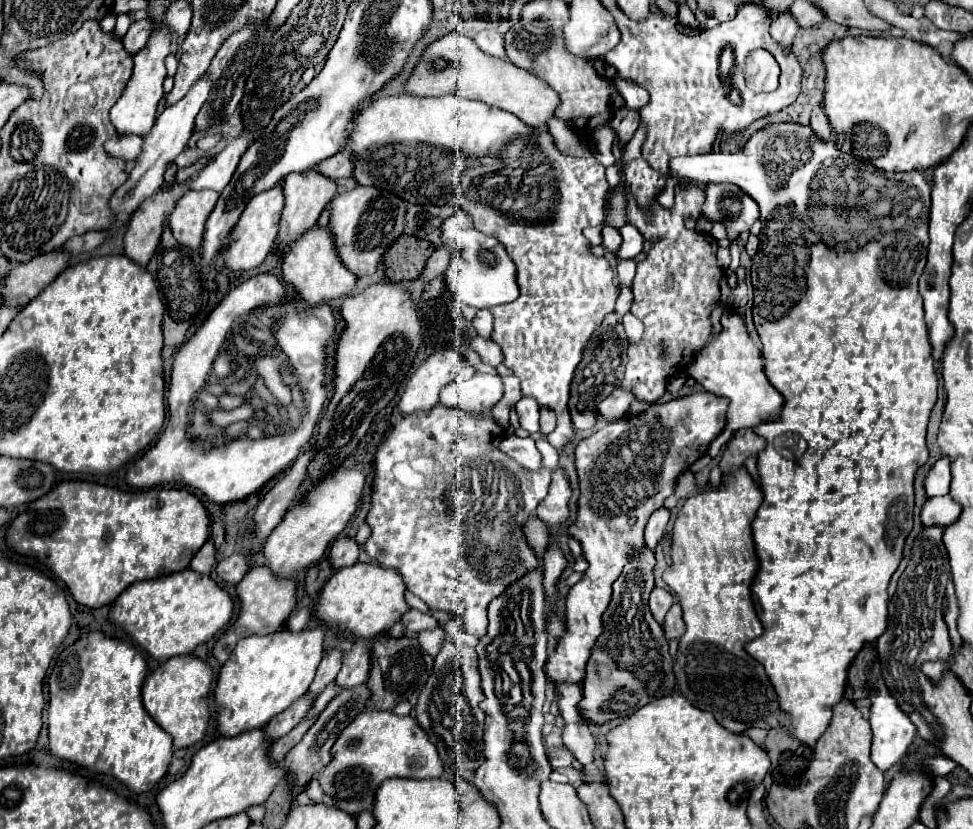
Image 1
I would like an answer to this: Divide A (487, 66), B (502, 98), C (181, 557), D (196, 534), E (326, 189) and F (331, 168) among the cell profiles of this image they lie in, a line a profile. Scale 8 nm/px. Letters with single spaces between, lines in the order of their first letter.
A B
C D
E
F

